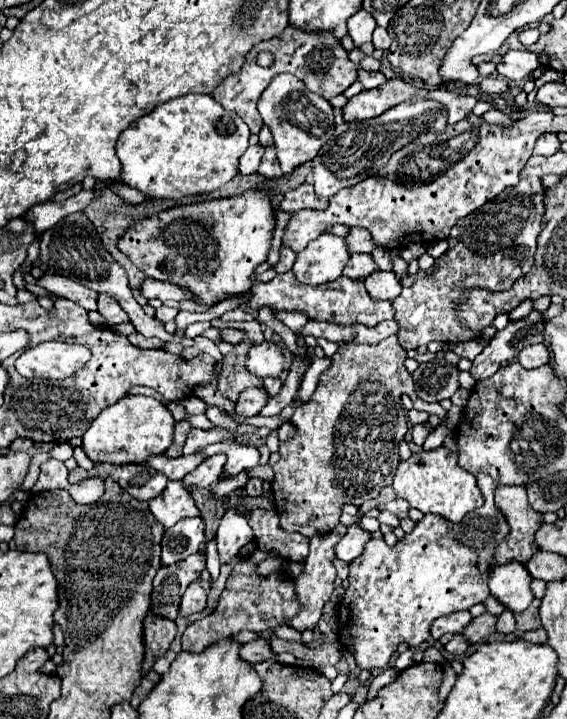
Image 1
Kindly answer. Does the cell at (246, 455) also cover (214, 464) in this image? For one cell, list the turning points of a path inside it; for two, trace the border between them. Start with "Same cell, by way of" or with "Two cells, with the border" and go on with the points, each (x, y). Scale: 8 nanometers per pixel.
Two cells, with the border (205, 457), (210, 457), (214, 454), (219, 453), (226, 453), (227, 462), (223, 468), (219, 480)

